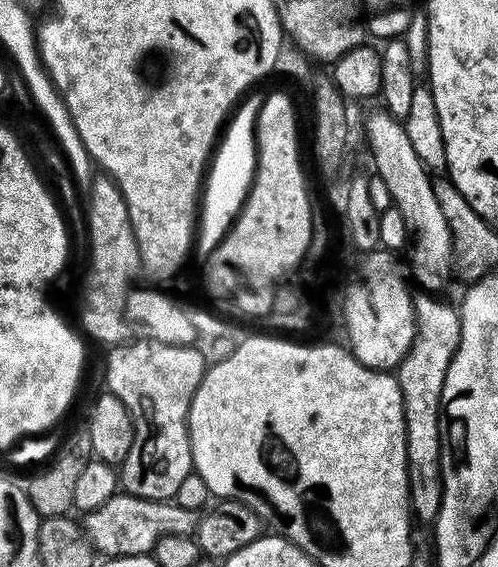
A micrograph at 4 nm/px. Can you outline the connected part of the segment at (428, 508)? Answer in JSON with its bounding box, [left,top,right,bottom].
[394,296,460,526]

